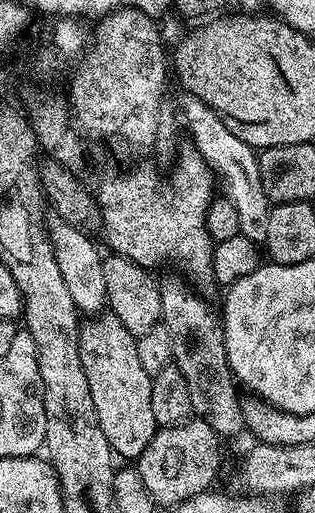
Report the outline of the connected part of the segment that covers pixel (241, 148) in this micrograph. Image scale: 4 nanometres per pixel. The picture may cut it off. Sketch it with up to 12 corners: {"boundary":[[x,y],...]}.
{"boundary":[[192,93],[190,144],[237,207],[239,236],[265,239],[273,202],[256,150]]}

